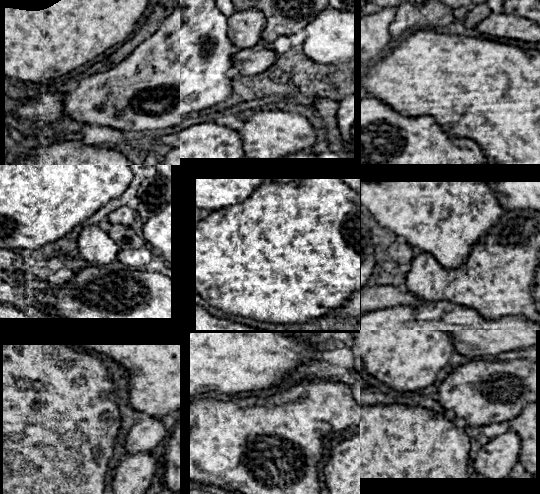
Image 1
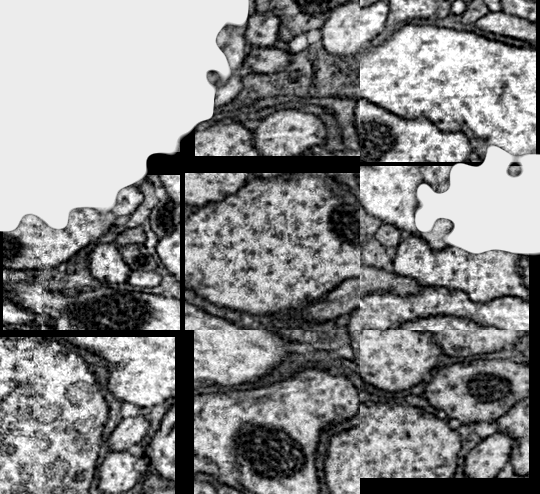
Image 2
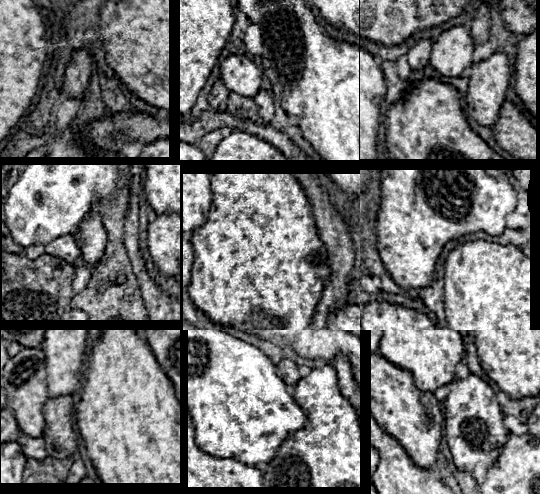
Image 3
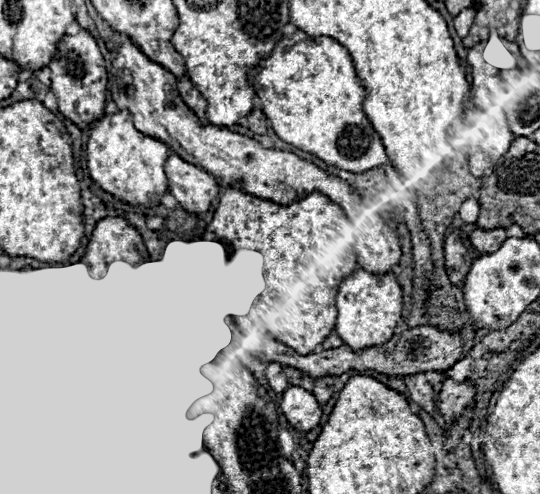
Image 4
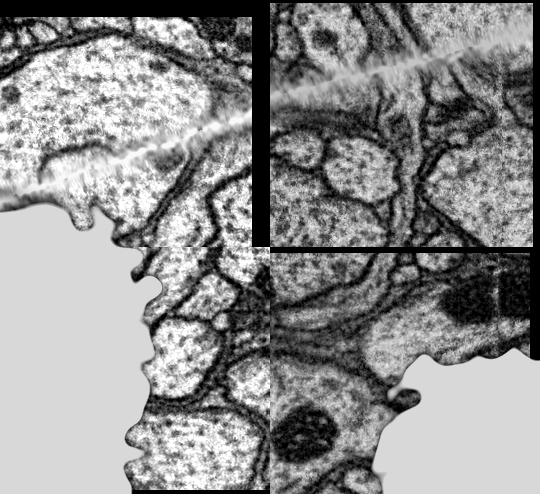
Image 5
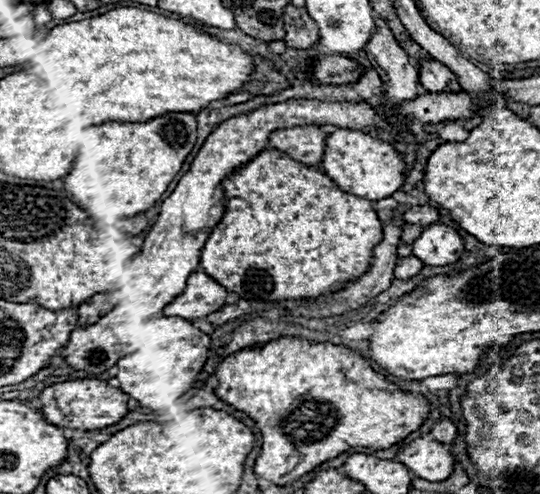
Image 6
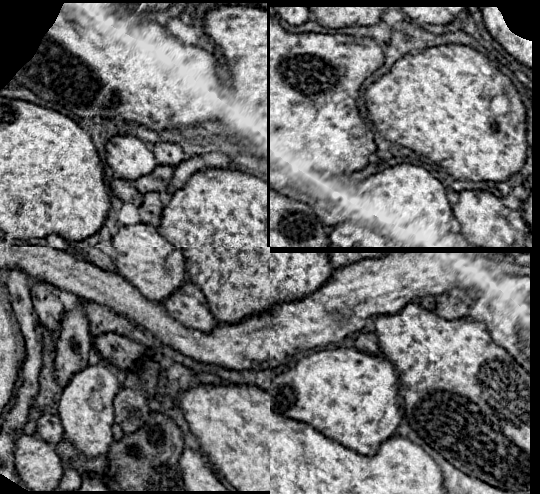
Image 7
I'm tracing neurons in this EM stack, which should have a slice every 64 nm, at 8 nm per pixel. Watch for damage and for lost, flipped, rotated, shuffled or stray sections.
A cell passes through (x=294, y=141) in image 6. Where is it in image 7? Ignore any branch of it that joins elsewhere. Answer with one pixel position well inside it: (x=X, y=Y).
(x=188, y=304)

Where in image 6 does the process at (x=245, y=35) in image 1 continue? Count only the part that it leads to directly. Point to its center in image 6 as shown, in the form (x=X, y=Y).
(x=302, y=32)

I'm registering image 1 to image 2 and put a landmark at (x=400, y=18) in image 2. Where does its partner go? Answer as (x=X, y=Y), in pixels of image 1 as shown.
(x=406, y=21)

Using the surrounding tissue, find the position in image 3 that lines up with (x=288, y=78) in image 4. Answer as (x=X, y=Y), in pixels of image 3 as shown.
(x=259, y=416)

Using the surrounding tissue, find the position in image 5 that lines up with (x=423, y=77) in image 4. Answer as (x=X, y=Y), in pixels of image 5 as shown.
(x=95, y=80)

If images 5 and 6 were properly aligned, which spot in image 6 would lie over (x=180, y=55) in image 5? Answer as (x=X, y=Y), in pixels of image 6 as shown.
(x=203, y=29)

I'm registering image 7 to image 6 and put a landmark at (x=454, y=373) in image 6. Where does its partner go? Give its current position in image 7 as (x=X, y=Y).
(x=173, y=35)

